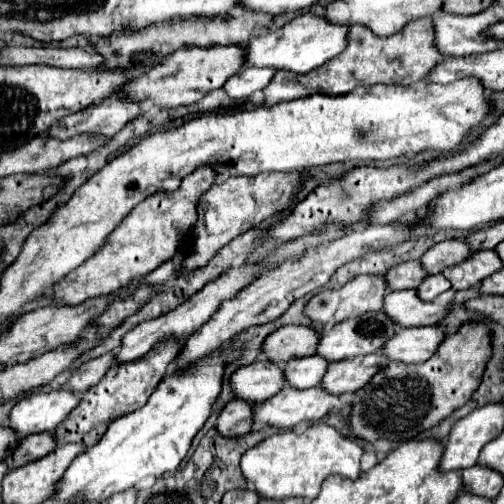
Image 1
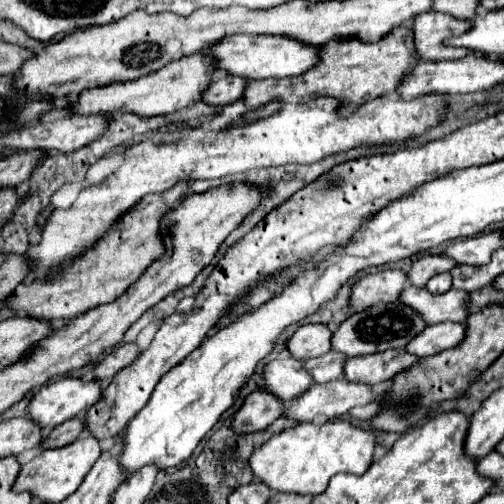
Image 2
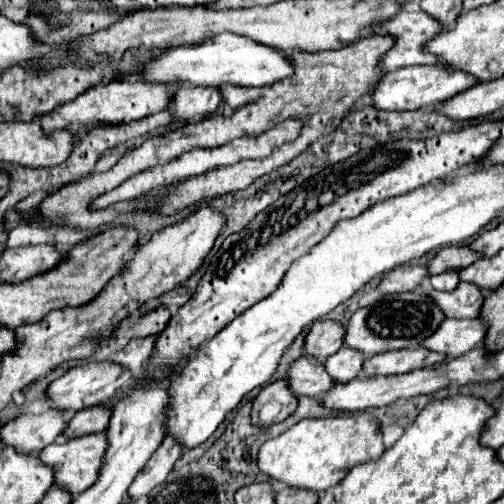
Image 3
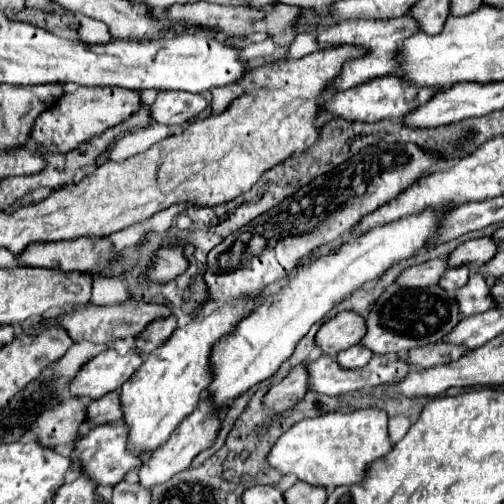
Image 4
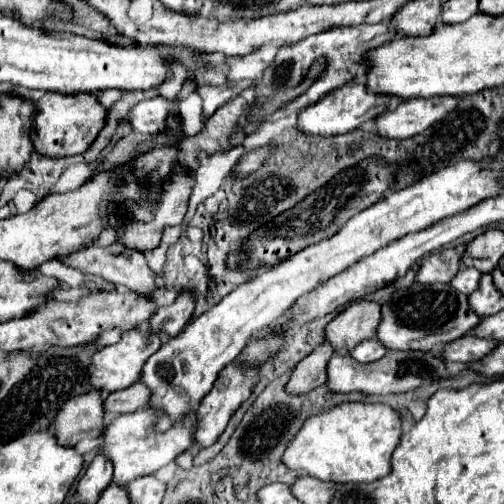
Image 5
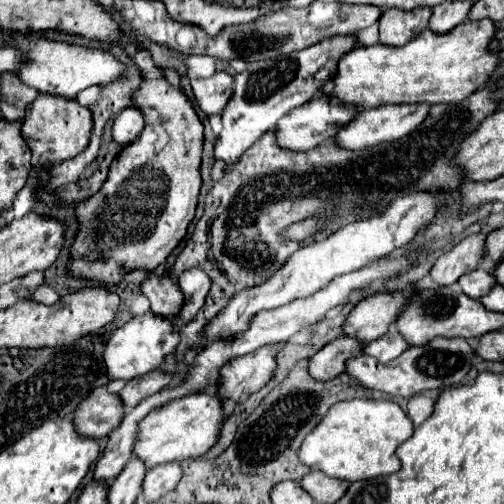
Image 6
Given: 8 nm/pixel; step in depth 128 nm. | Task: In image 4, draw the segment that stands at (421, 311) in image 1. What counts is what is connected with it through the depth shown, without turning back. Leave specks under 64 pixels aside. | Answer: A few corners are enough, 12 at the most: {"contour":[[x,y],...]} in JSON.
{"contour":[[476,272],[458,290],[462,316],[492,310],[490,286]]}

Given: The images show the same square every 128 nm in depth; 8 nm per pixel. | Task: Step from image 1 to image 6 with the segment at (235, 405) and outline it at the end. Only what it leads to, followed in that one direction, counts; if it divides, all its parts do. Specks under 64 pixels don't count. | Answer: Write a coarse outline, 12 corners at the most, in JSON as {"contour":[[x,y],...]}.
{"contour":[[350,336],[332,340],[310,358],[320,382],[344,372],[346,360],[364,346]]}

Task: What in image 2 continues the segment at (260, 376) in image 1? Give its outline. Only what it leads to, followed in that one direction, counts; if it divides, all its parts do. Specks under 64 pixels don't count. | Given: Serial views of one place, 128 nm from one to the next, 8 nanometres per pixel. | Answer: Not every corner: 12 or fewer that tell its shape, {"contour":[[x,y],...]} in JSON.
{"contour":[[272,360],[262,388],[292,400],[314,384],[304,362]]}

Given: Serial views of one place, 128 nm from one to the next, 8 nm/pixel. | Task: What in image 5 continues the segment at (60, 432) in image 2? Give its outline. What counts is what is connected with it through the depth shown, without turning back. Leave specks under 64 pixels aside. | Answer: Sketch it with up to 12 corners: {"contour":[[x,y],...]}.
{"contour":[[132,384],[112,392],[106,412],[126,414],[140,410],[150,400],[148,386]]}

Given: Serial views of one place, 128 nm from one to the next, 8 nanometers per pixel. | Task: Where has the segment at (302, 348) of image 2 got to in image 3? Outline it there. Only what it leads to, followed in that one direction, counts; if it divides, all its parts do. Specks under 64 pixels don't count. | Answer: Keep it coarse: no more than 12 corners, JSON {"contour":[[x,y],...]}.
{"contour":[[318,320],[306,352],[326,360],[344,344],[344,326]]}

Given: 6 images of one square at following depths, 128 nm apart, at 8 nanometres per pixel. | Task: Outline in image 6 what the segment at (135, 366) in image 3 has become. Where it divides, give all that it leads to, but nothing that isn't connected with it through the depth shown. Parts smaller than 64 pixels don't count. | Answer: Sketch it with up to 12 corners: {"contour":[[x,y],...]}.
{"contour":[[202,268],[180,274],[186,296],[178,318],[188,322],[204,306],[210,290]]}

